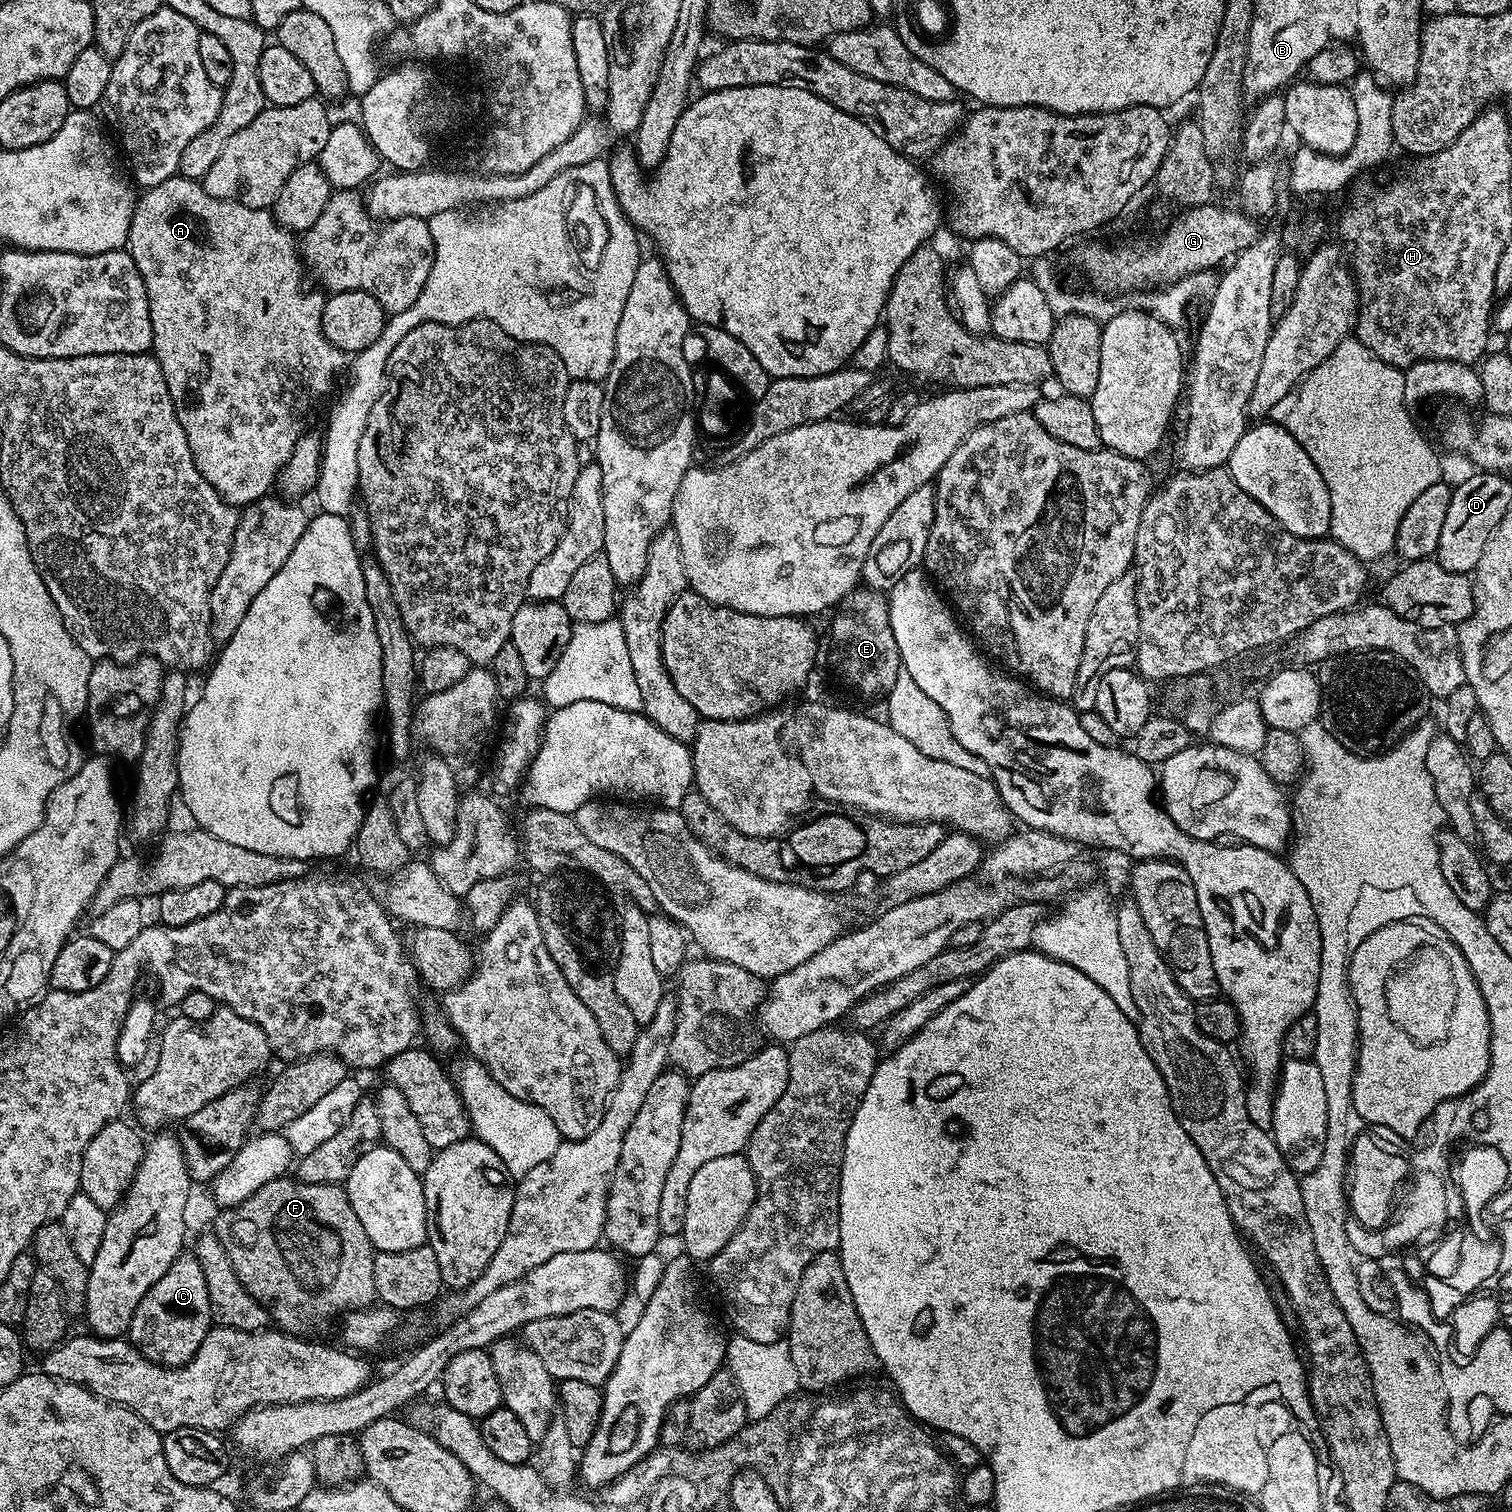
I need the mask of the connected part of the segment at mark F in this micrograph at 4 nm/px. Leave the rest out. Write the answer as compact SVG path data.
M281 1178L266 1182L262 1190L250 1194L241 1204L217 1213L214 1235L226 1246L234 1274L238 1274L242 1286L267 1310L271 1323L279 1331L304 1338L319 1324L367 1308L376 1300L374 1249L341 1185L307 1184L295 1178Z

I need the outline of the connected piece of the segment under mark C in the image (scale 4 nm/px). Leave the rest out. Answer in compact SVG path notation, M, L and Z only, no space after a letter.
M182 1254L170 1270L146 1290L146 1298L138 1302L126 1336L150 1362L161 1364L163 1368L181 1368L198 1354L198 1346L213 1326L210 1294L206 1290L202 1266L195 1254Z

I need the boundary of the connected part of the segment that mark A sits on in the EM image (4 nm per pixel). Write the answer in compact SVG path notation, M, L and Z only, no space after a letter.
M179 174L170 177L166 182L158 182L158 186L147 189L137 199L126 250L134 258L134 266L138 266L138 274L142 274L142 282L146 286L152 327L150 352L155 356L158 366L162 366L162 374L166 378L170 398L176 407L176 417L186 434L190 454L202 478L206 478L206 482L214 486L214 490L226 503L233 506L253 504L255 500L260 500L273 491L280 471L286 466L290 454L294 454L294 446L298 446L298 442L306 434L307 428L304 427L308 424L312 407L331 390L332 379L343 368L345 371L345 353L340 352L338 346L334 346L322 330L325 293L320 290L304 292L306 265L298 247L297 237L281 226L269 209L251 208L233 200L210 198L201 181L191 180Z

